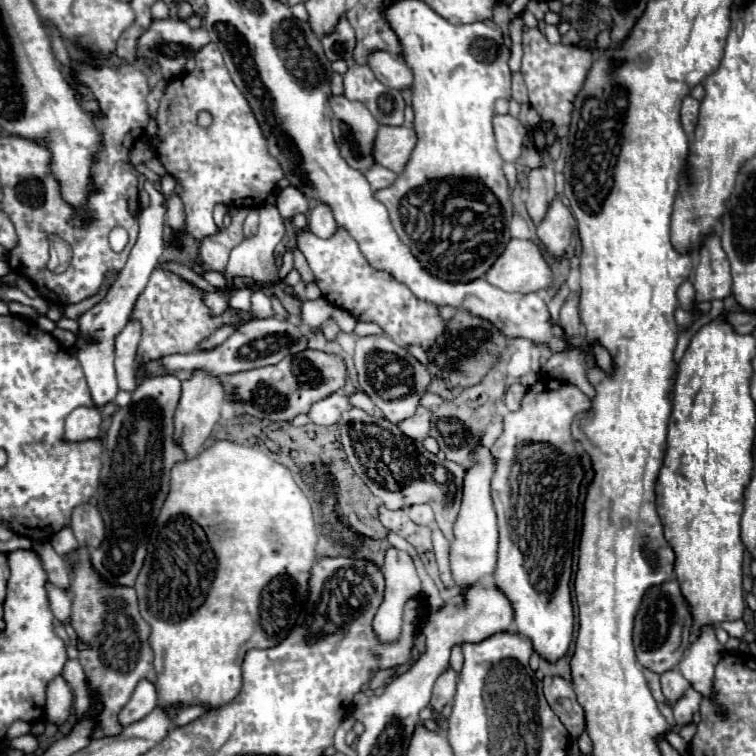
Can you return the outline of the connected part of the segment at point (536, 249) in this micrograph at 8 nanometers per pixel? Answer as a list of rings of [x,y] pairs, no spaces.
[[[512,238],[500,260],[488,270],[486,280],[506,292],[528,294],[550,288],[552,268],[538,244]]]

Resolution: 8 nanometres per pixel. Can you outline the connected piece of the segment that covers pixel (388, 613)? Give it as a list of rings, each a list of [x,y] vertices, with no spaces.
[[[390,548],[386,552],[386,560],[384,560],[384,566],[382,566],[382,574],[384,574],[384,580],[386,580],[386,590],[384,590],[384,600],[382,600],[376,616],[374,616],[372,630],[374,630],[376,638],[378,638],[378,642],[392,644],[392,642],[398,640],[398,636],[402,632],[402,612],[404,612],[404,604],[420,594],[420,578],[416,574],[416,568],[414,568],[412,558],[406,552],[400,552],[396,548]]]

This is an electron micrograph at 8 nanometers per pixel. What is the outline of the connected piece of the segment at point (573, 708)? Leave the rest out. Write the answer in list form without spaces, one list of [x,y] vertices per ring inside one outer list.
[[[546,676],[544,696],[554,714],[570,732],[570,736],[578,738],[586,726],[584,726],[584,710],[576,702],[576,692],[572,690],[572,684],[560,676]]]

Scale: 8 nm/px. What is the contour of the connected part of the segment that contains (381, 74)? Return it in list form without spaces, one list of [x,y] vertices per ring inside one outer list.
[[[372,52],[368,58],[368,66],[372,68],[374,76],[390,88],[404,90],[410,88],[414,82],[414,74],[408,68],[408,64],[402,58],[396,58],[388,52]]]

